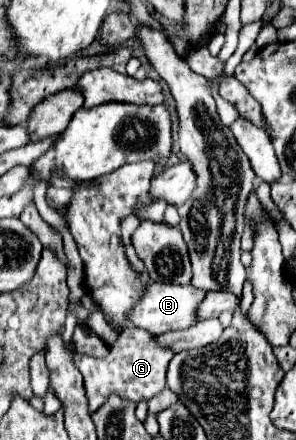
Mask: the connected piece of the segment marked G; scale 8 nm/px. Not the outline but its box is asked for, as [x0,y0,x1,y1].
[74,327,174,411]

